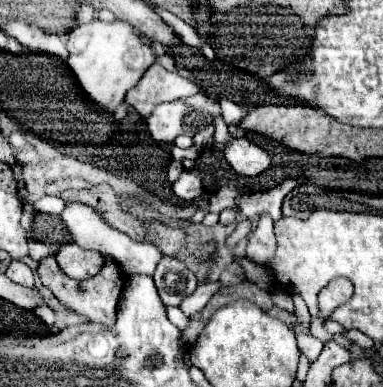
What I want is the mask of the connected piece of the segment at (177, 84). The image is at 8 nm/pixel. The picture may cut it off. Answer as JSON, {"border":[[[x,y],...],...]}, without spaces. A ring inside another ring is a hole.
{"border":[[[154,64],[138,80],[138,84],[126,92],[124,102],[146,118],[152,114],[156,104],[168,100],[180,100],[194,94],[204,94],[204,88],[182,78],[176,72],[168,72],[160,64]]]}

